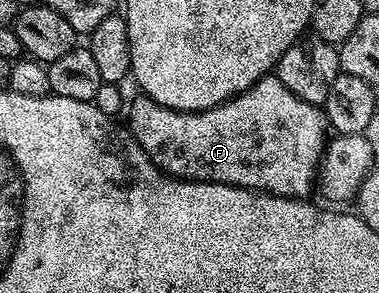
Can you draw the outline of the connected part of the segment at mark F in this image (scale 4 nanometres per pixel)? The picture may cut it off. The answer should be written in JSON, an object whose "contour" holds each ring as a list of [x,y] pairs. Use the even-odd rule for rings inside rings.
{"contour":[[[276,74],[264,75],[234,99],[228,99],[226,103],[206,111],[176,111],[167,109],[167,105],[159,105],[143,94],[138,94],[136,98],[127,107],[127,130],[132,133],[134,141],[153,158],[154,165],[160,167],[165,174],[173,175],[176,179],[246,187],[288,199],[305,199],[312,196],[309,195],[312,191],[314,194],[315,180],[319,175],[317,135],[313,131],[300,131],[293,127],[291,120],[285,119],[287,92],[283,81],[279,81]]]}

